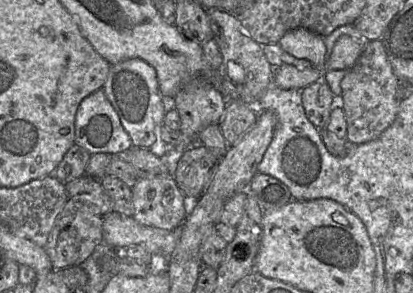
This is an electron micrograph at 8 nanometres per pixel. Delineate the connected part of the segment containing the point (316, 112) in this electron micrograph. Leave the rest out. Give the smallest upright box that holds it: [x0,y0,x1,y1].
[301,77,336,130]

